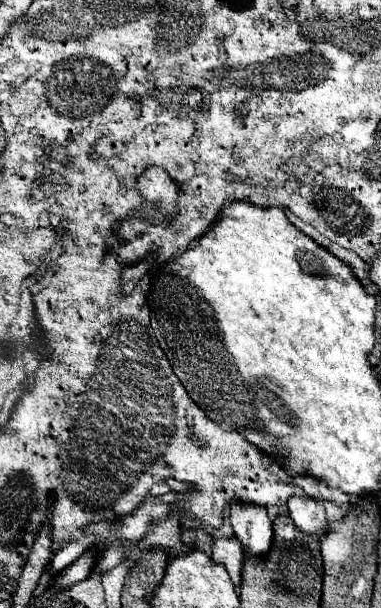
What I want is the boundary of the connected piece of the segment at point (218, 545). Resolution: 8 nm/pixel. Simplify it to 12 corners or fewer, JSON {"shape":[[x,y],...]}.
{"shape":[[212,539],[212,559],[222,563],[240,587],[242,545],[230,539]]}

